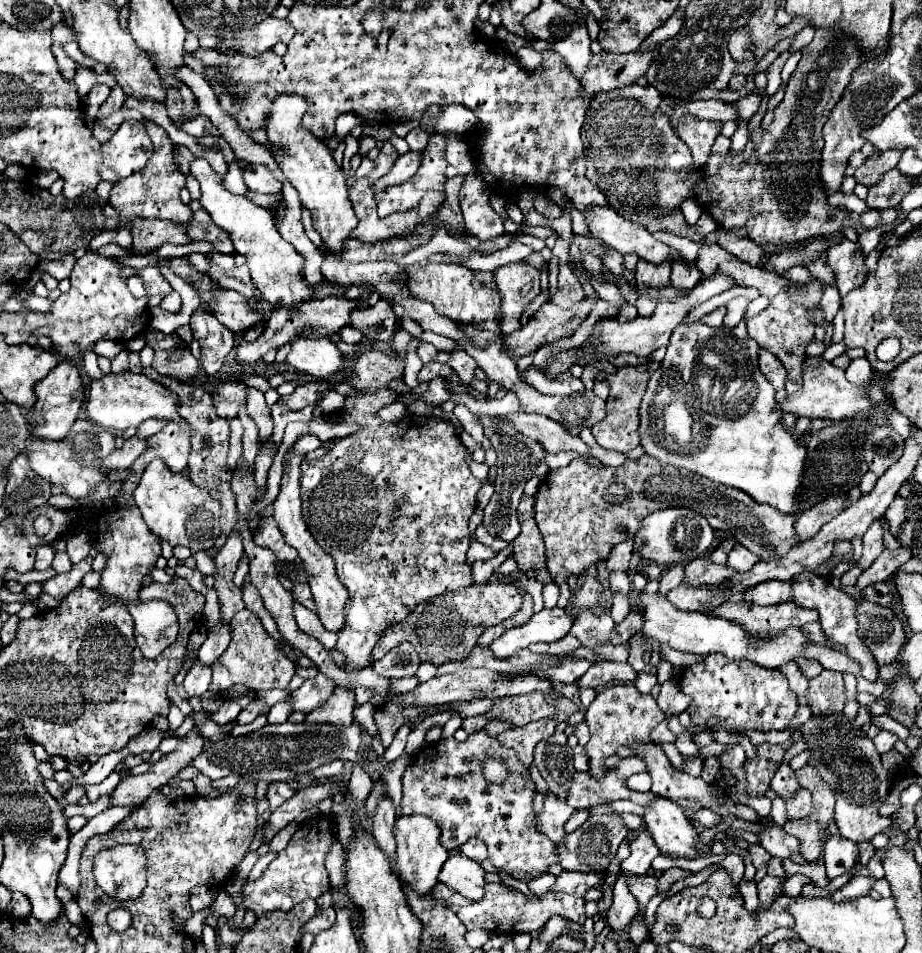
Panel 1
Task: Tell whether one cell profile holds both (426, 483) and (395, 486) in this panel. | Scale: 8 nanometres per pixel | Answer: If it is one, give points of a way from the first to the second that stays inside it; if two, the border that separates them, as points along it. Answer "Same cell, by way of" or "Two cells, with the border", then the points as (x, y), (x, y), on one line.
Same cell, by way of (424, 482)

